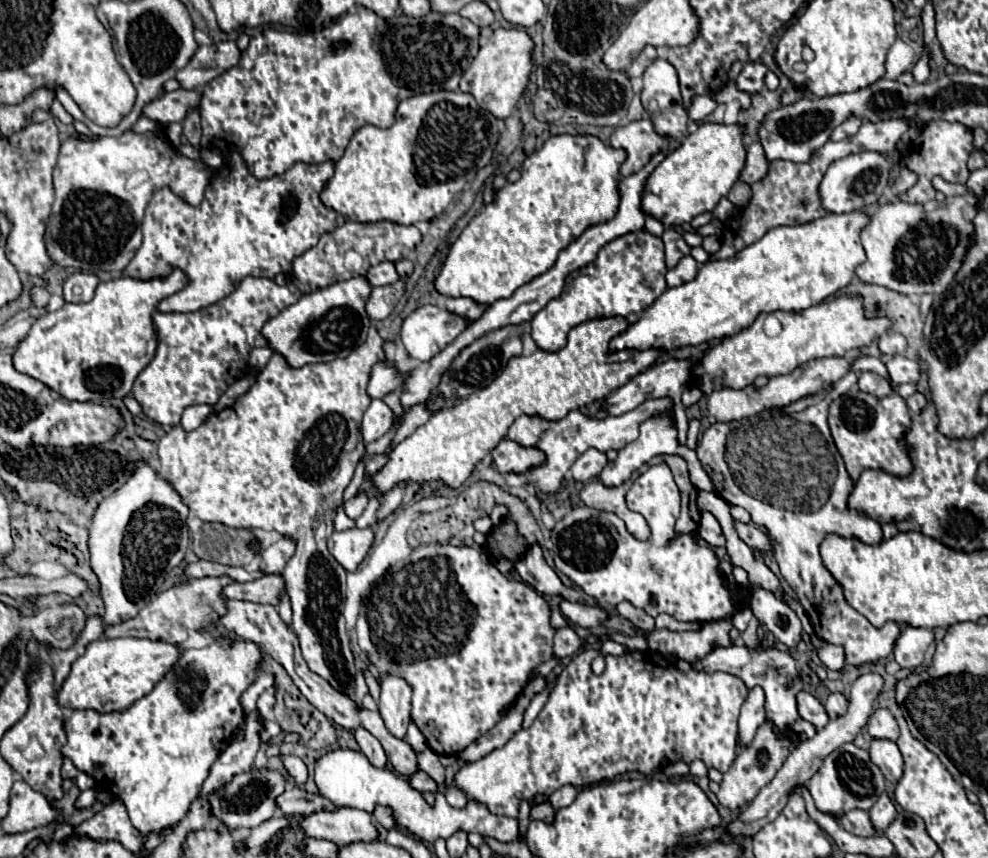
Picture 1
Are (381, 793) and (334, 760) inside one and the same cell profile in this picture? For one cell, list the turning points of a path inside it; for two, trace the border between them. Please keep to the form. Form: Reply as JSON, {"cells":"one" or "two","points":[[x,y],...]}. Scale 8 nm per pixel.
{"cells":"one","points":[[364,776]]}

